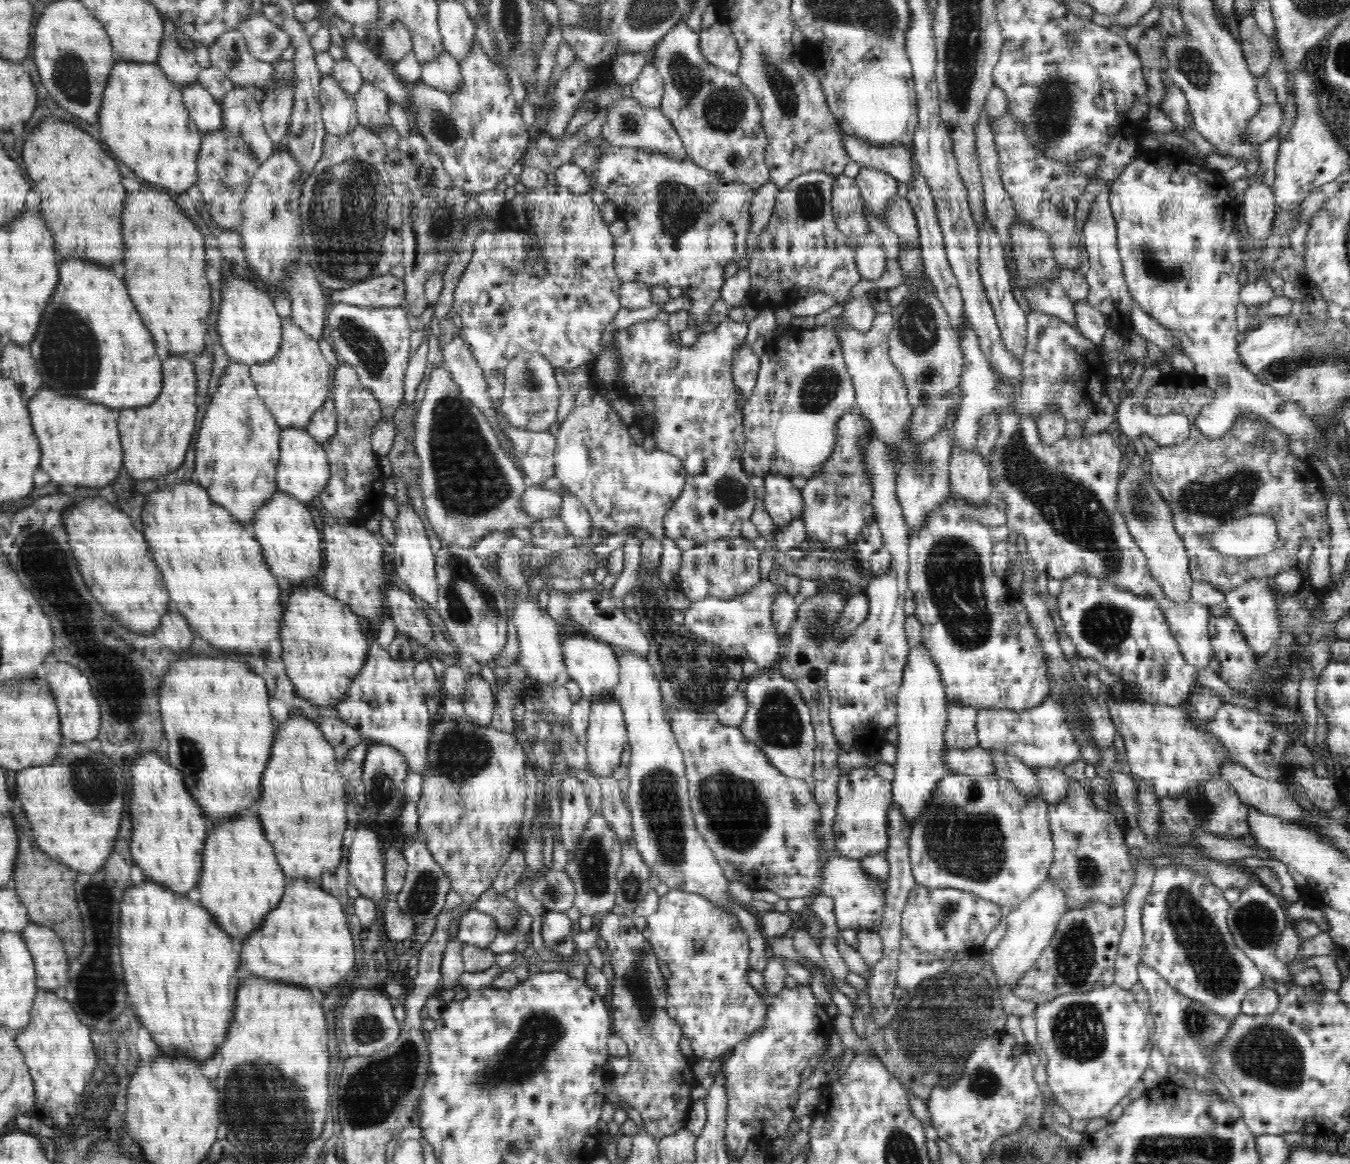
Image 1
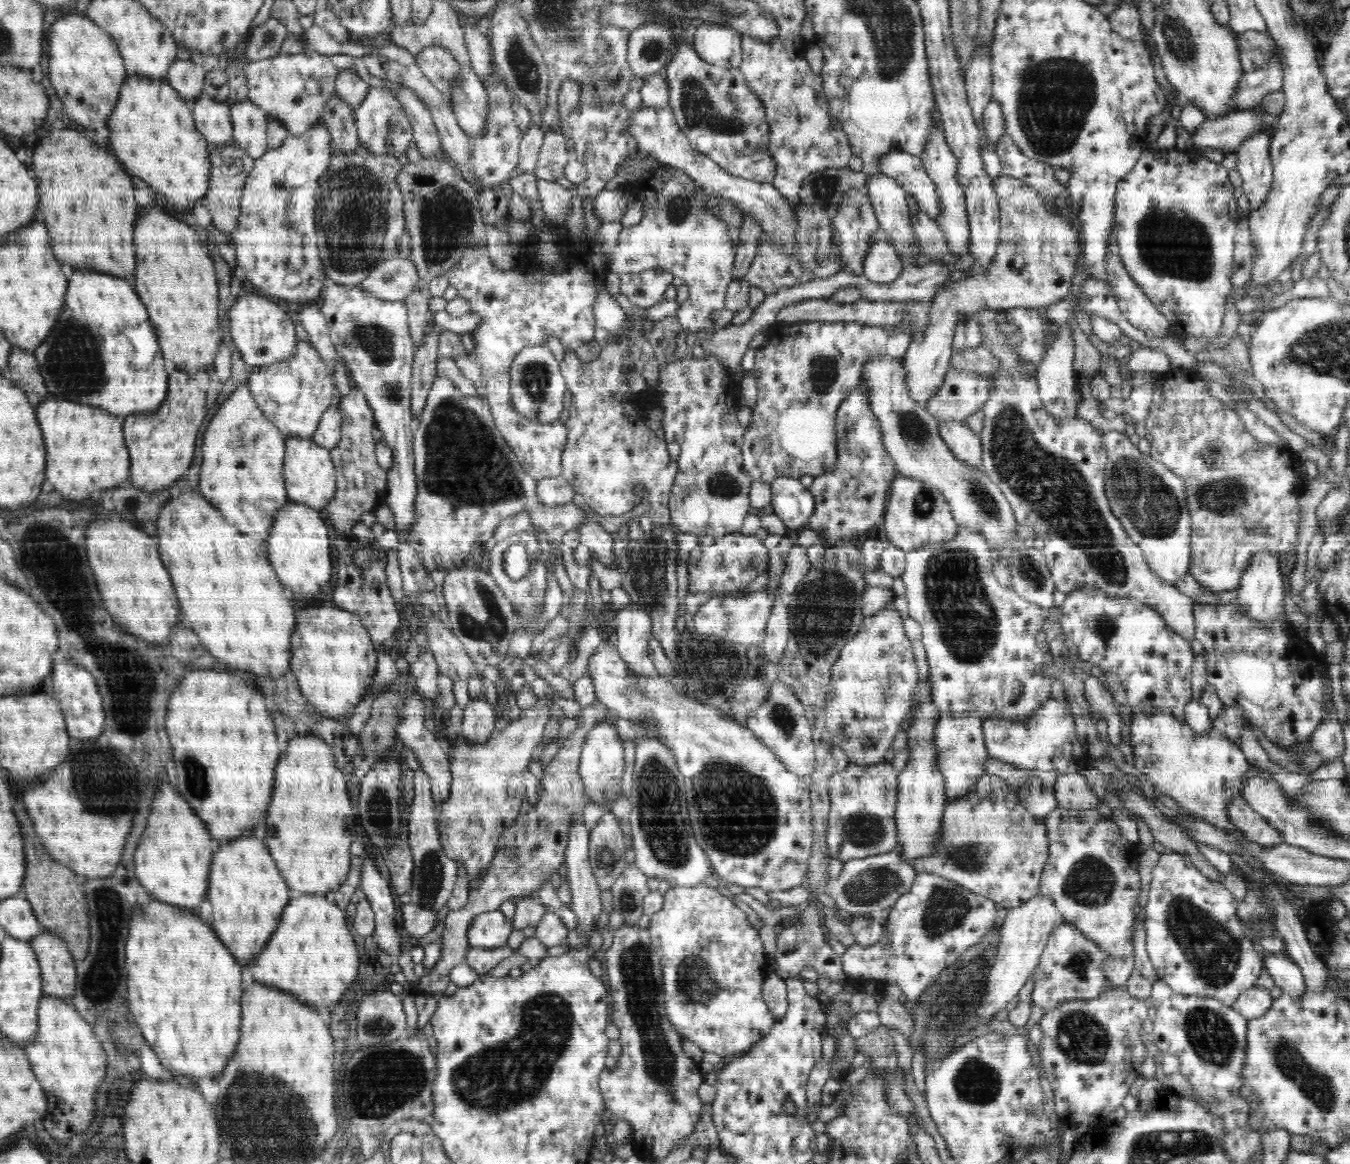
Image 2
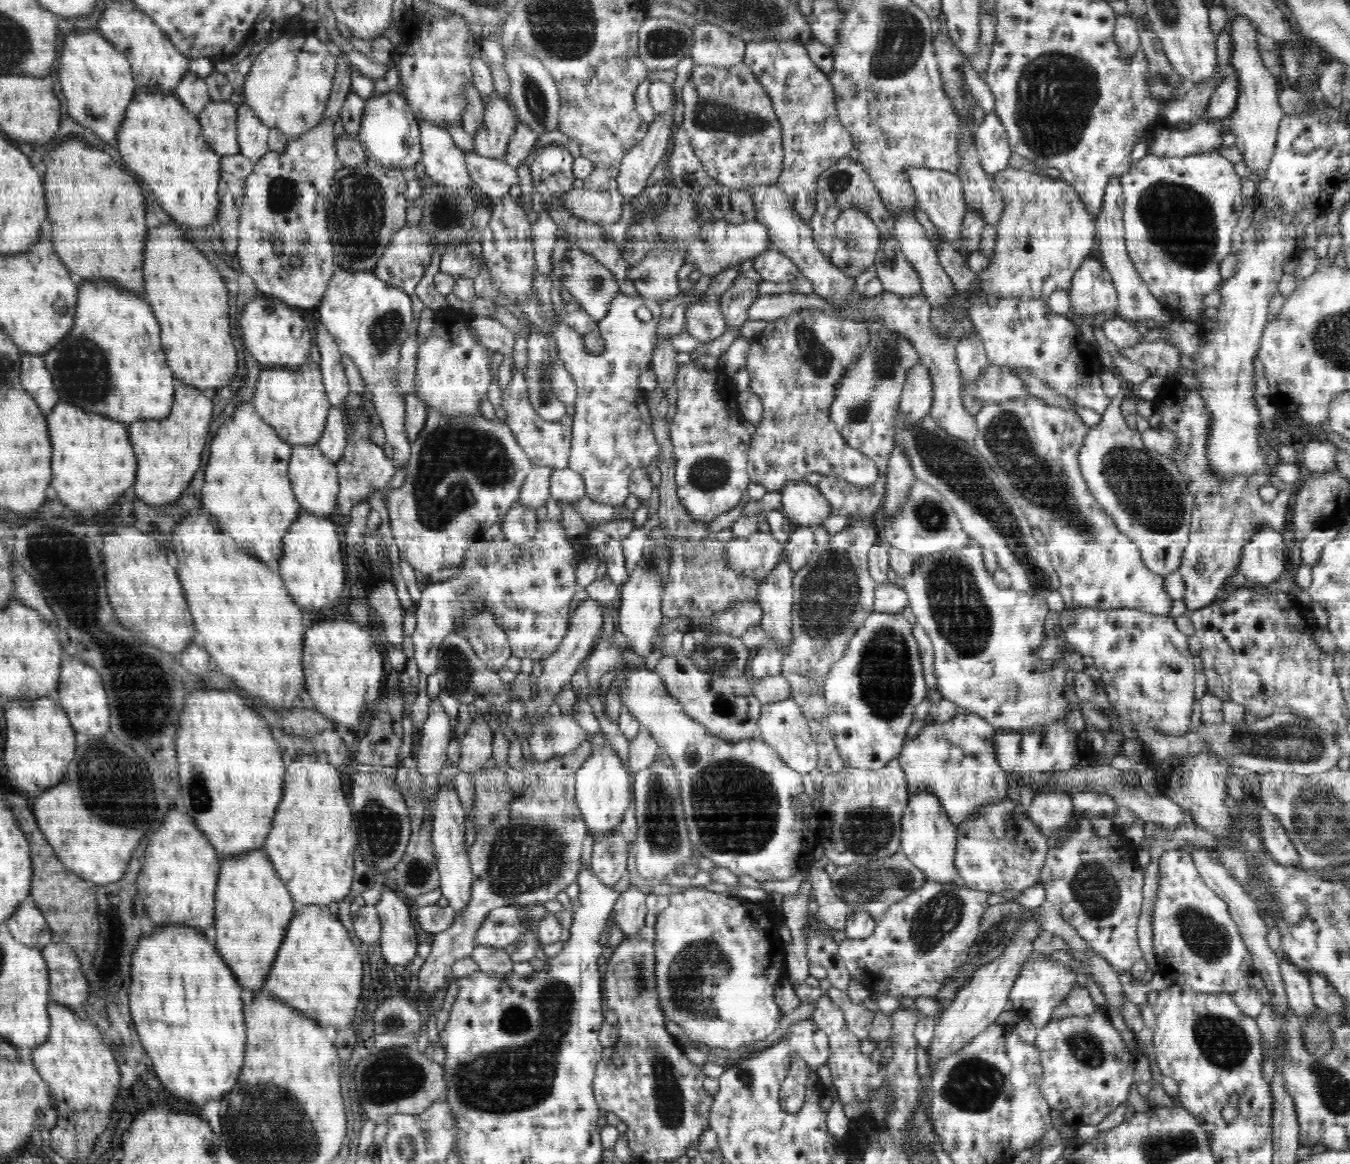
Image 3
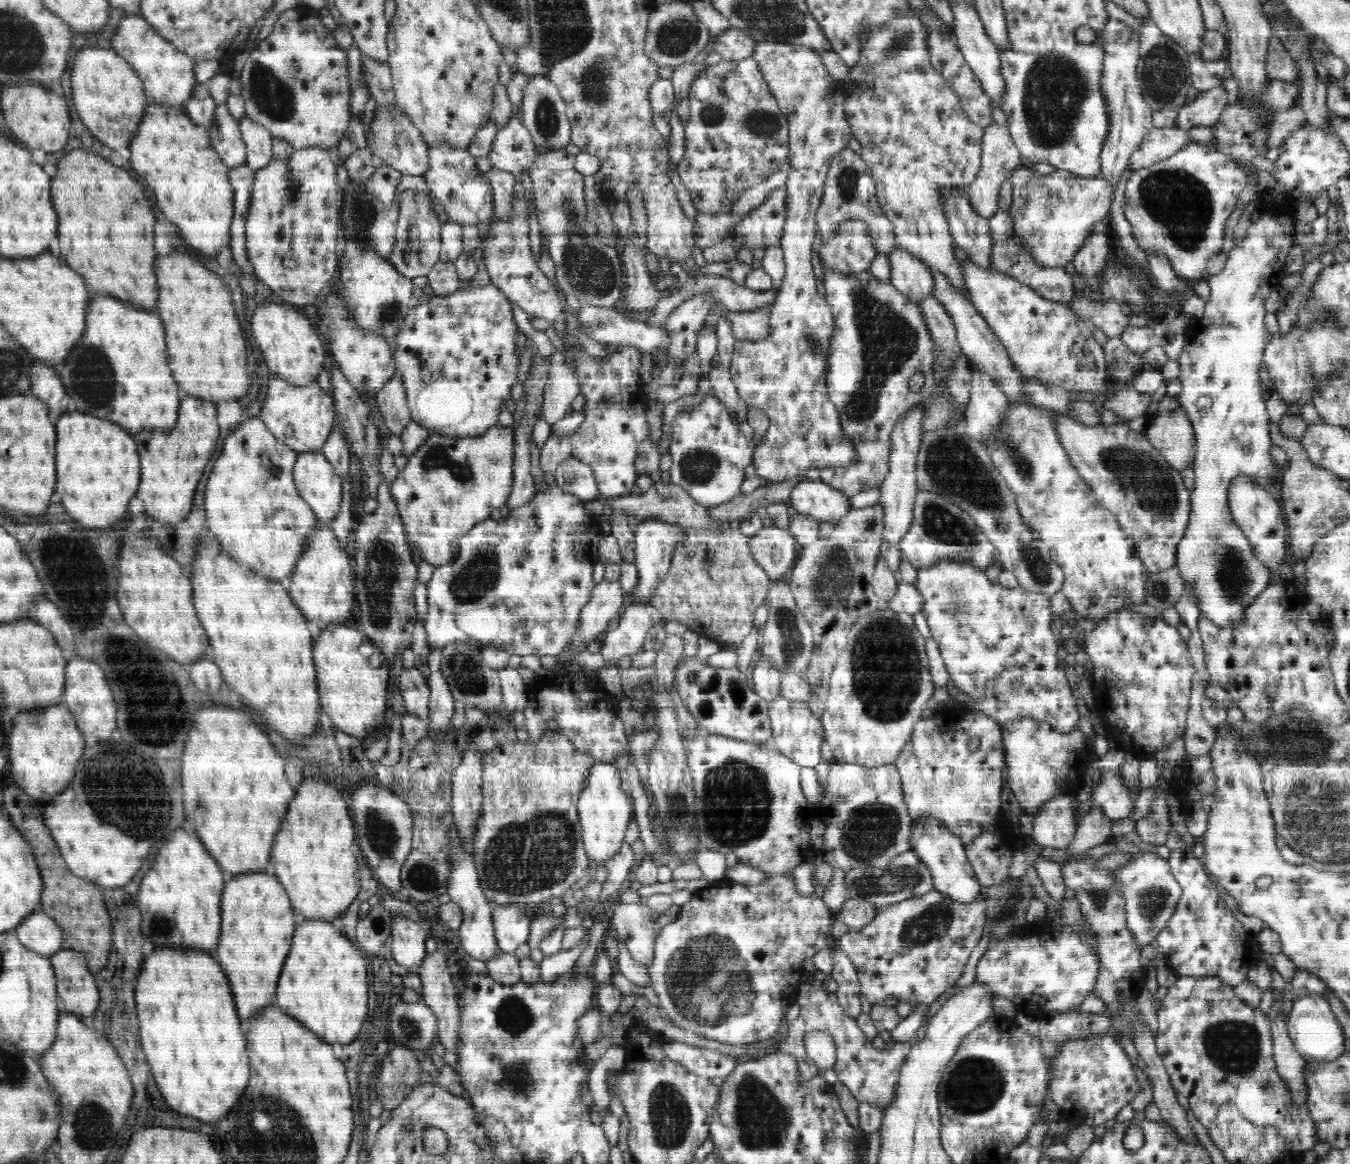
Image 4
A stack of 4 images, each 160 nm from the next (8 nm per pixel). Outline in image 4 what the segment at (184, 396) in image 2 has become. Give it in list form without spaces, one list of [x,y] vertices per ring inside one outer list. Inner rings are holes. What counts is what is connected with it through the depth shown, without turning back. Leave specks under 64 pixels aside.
[[[186,396],[180,400],[177,421],[170,430],[144,429],[134,435],[142,464],[142,480],[136,498],[144,502],[148,516],[164,524],[176,524],[188,518],[192,499],[216,448],[219,432],[216,405]]]

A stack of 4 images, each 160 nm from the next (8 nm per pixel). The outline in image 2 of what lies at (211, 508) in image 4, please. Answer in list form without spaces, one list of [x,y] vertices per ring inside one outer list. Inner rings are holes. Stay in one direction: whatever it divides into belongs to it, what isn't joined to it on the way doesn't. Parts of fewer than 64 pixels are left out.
[[[246,383],[236,387],[217,408],[202,436],[204,462],[200,470],[199,493],[220,510],[228,523],[251,539],[266,540],[272,530],[275,514],[289,502],[284,482],[285,446],[286,438],[264,416]]]

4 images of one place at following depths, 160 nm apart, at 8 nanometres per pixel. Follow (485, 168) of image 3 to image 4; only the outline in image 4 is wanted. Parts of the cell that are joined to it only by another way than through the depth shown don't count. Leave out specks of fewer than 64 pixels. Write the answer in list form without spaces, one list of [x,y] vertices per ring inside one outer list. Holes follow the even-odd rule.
[[[492,167],[483,177],[490,181],[493,192],[493,217],[494,220],[507,219],[511,213],[514,195],[514,184],[517,177],[511,172],[502,171]]]

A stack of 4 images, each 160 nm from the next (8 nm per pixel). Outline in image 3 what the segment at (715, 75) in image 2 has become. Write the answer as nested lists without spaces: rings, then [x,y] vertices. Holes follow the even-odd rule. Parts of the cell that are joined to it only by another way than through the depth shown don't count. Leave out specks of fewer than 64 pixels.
[[[743,63],[722,68],[695,64],[688,81],[680,90],[684,104],[682,128],[689,136],[695,155],[700,159],[706,173],[720,185],[746,189],[756,185],[776,185],[782,172],[784,151],[782,128],[765,88],[756,80],[753,72]]]

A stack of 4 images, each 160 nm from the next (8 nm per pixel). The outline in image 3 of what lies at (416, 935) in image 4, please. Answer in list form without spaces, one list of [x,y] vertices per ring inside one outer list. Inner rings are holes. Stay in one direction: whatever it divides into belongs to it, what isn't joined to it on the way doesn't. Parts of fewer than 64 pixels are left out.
[[[386,888],[373,905],[382,927],[379,941],[382,955],[392,965],[407,966],[417,955],[419,944],[408,902]]]

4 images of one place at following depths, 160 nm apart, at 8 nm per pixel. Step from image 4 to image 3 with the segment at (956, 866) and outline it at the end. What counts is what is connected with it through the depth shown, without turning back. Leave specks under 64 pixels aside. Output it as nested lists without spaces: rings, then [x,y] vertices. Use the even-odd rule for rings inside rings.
[[[916,791],[911,794],[901,818],[901,851],[908,860],[926,873],[930,880],[940,883],[963,884],[957,868],[954,866],[954,855],[957,845],[956,825],[950,822],[940,799],[928,791]]]

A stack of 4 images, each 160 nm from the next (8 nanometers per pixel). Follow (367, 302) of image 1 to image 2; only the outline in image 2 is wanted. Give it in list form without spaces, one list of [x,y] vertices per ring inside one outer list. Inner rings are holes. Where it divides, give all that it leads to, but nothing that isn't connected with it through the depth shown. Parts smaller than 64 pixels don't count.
[[[396,256],[380,262],[359,284],[367,294],[380,300],[404,300],[419,282],[419,276],[412,258]]]

